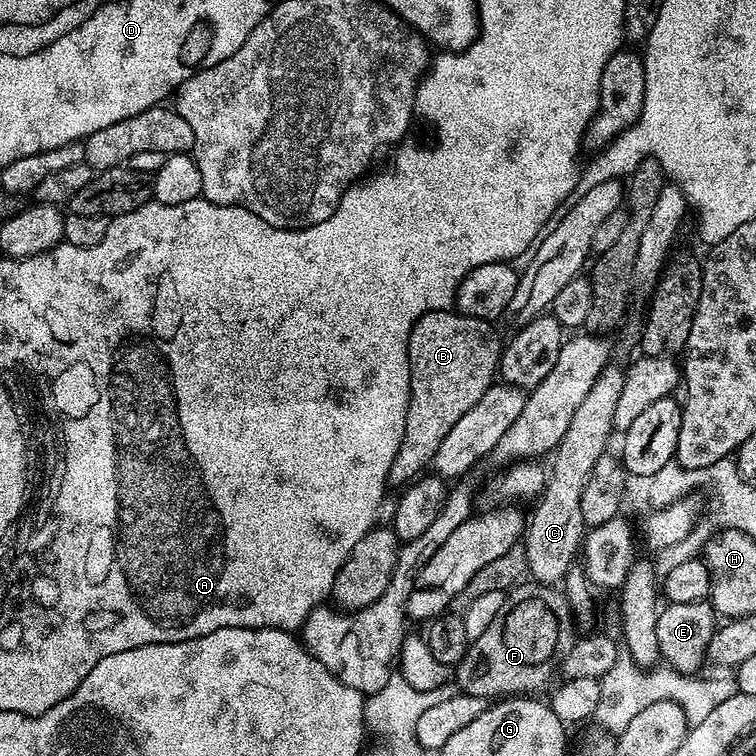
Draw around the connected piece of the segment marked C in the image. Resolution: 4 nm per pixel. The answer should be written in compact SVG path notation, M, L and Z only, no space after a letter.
M610 362L574 412L570 426L552 453L552 469L546 472L544 490L535 501L536 509L527 517L522 547L528 563L527 575L535 583L556 586L563 581L568 568L581 551L586 525L582 518L582 486L590 470L607 451L608 436L613 433L614 412L625 386L625 369Z

